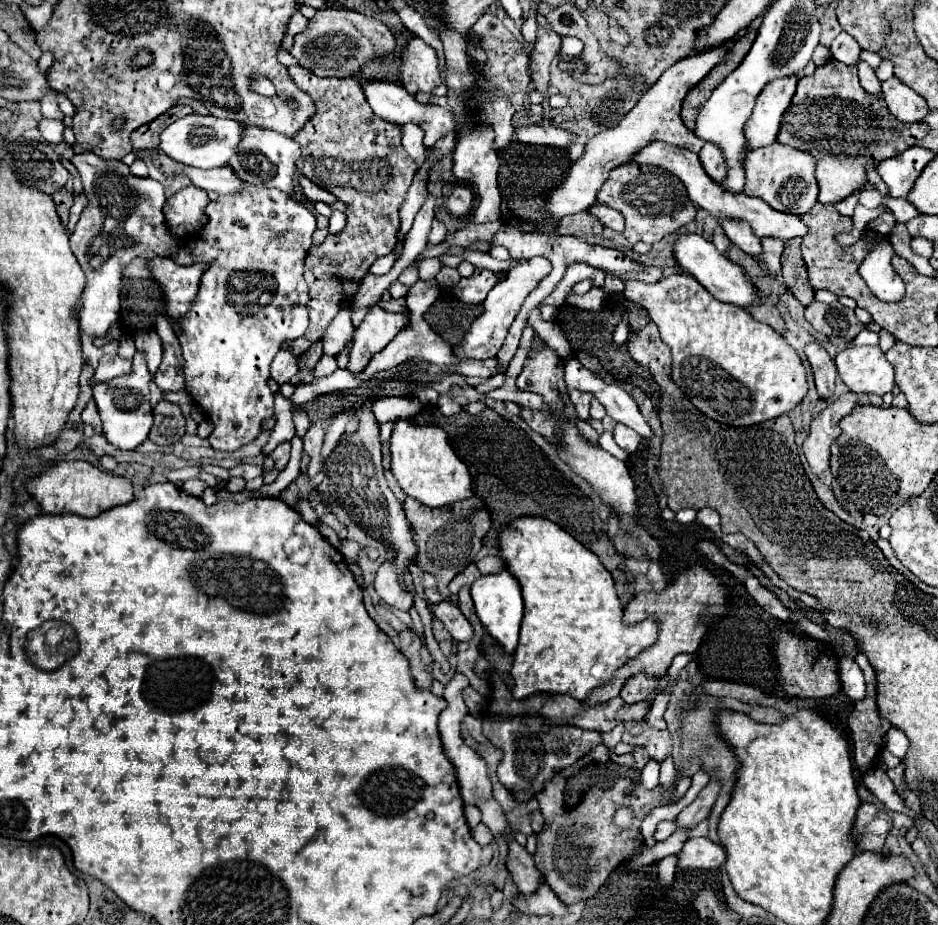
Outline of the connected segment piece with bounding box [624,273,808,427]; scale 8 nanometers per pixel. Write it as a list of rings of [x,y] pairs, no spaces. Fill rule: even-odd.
[[[676,273],[656,283],[626,281],[624,295],[630,303],[648,311],[648,317],[656,323],[662,341],[672,349],[672,381],[684,391],[694,407],[710,419],[736,427],[756,425],[788,413],[808,393],[804,365],[786,339],[770,325],[756,321],[746,309],[714,299],[692,275]]]

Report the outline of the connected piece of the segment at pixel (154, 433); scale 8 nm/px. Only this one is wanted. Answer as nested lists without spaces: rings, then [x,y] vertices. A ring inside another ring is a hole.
[[[158,401],[154,407],[154,427],[150,431],[150,441],[156,445],[172,445],[176,443],[186,431],[186,421],[178,405],[168,401]]]

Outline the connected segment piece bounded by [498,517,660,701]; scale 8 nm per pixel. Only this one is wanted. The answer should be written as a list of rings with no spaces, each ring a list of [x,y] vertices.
[[[518,517],[510,523],[510,527],[500,535],[500,557],[506,561],[508,571],[520,581],[522,585],[522,595],[524,595],[524,619],[522,619],[522,627],[520,627],[520,643],[514,651],[514,665],[512,665],[512,677],[514,683],[511,693],[515,700],[522,700],[535,693],[562,693],[562,695],[570,695],[574,699],[584,701],[588,693],[592,693],[596,687],[602,687],[606,681],[610,681],[614,677],[614,673],[624,667],[624,663],[628,663],[632,657],[636,657],[640,651],[646,651],[658,635],[658,627],[660,621],[654,617],[648,617],[640,623],[624,623],[624,615],[622,615],[622,603],[616,595],[616,587],[614,587],[614,579],[610,575],[610,571],[600,563],[598,555],[594,555],[590,549],[586,549],[582,543],[578,543],[570,533],[566,533],[562,527],[558,527],[556,523],[542,519],[542,517]]]

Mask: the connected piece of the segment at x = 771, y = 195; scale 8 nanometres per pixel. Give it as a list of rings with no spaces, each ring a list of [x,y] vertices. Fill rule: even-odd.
[[[772,143],[768,147],[754,149],[746,155],[746,185],[744,193],[750,197],[764,199],[770,207],[782,213],[804,215],[818,201],[818,183],[816,183],[816,159],[810,153],[794,149],[790,145]]]

